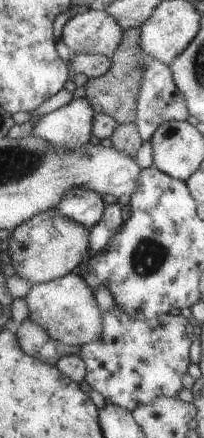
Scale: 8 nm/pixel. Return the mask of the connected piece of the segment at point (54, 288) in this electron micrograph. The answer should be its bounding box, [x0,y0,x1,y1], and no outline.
[23,271,103,347]

